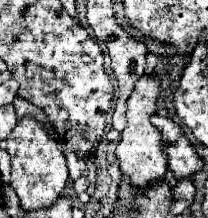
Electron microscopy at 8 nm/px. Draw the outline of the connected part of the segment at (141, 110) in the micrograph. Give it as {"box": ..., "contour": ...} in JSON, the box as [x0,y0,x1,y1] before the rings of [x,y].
{"box":[116,74,168,188],"contour":[[[144,74],[136,82],[134,92],[128,98],[128,112],[126,112],[128,126],[122,132],[120,144],[116,148],[116,156],[118,156],[118,162],[120,162],[122,174],[130,176],[130,182],[136,188],[150,186],[154,180],[164,178],[164,174],[168,170],[168,156],[164,152],[162,136],[160,136],[158,128],[152,126],[152,122],[150,122],[150,116],[156,114],[156,110],[158,110],[158,106],[156,106],[158,98],[160,98],[160,80],[156,78],[156,74]]]}

